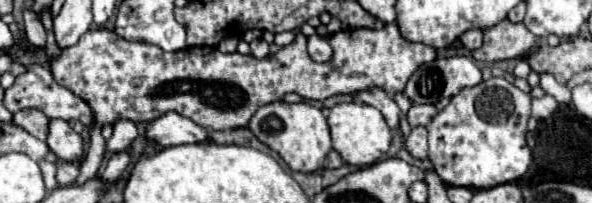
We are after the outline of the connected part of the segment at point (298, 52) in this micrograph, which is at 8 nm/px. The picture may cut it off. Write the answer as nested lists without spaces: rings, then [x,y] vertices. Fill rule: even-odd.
[[[395,22],[381,30],[347,30],[347,60],[331,60],[327,64],[317,64],[309,58],[307,36],[301,32],[297,32],[295,40],[277,54],[257,60],[239,52],[223,54],[217,48],[165,52],[159,46],[125,40],[113,30],[97,28],[85,32],[75,46],[63,48],[57,58],[49,60],[49,66],[53,78],[87,100],[95,114],[89,152],[76,179],[76,185],[80,186],[93,178],[101,166],[106,142],[101,129],[107,124],[113,126],[121,118],[131,122],[151,122],[157,114],[177,112],[207,130],[243,128],[257,108],[277,102],[289,92],[307,100],[325,100],[333,94],[351,94],[379,86],[389,96],[395,96],[397,92],[403,92],[409,76],[421,64],[433,62],[437,56],[439,52],[435,48],[405,40]]]

